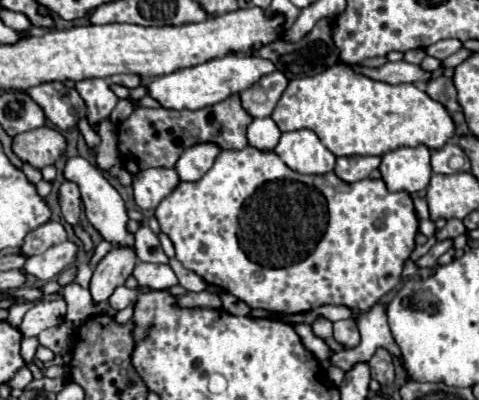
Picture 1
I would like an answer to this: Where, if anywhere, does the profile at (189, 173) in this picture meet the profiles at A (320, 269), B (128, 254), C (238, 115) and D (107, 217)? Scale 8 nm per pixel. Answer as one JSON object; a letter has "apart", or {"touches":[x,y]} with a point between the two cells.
{"A":{"touches":[204,173]},"B":"apart","C":{"touches":[194,145]},"D":"apart"}

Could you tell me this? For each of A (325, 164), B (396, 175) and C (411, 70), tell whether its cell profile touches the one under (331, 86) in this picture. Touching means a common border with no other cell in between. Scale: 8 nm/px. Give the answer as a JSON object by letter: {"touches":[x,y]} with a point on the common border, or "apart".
{"A":{"touches":[316,136]},"B":{"touches":[407,146]},"C":{"touches":[381,81]}}

